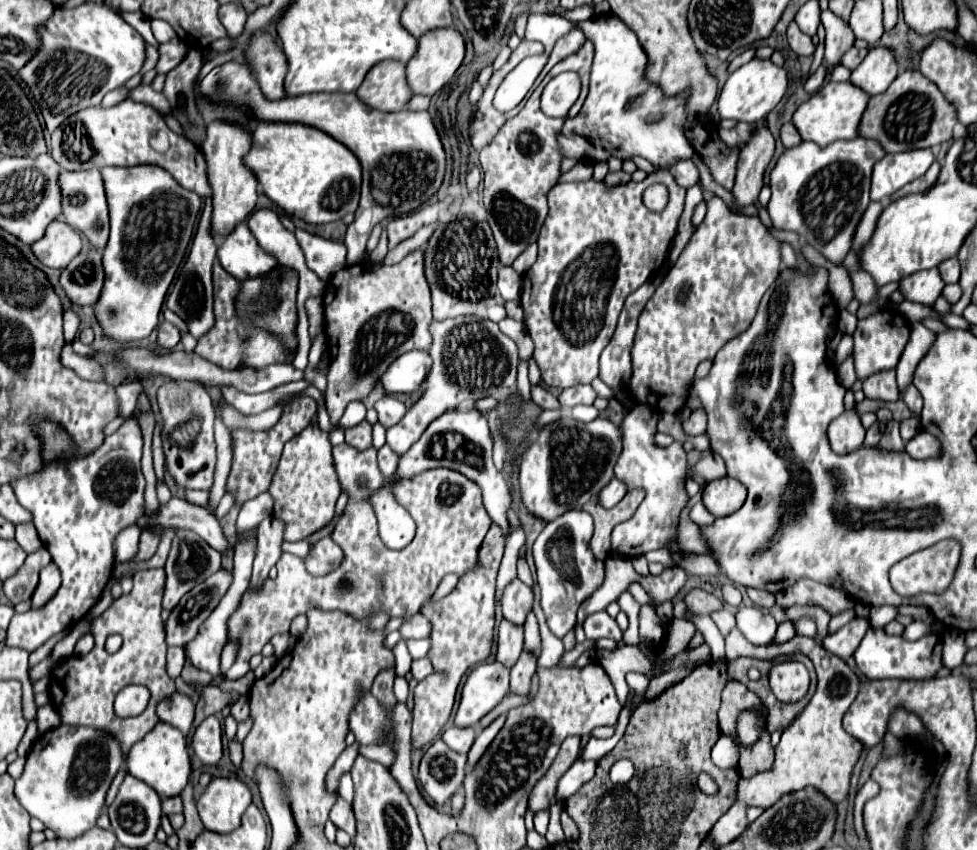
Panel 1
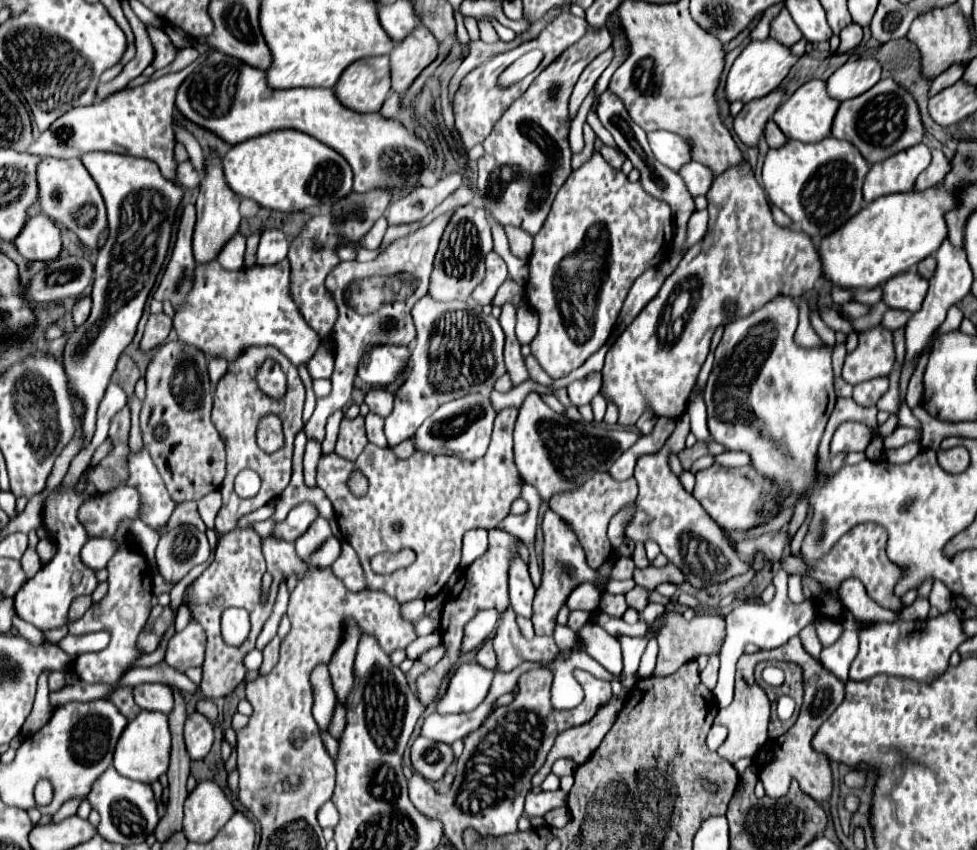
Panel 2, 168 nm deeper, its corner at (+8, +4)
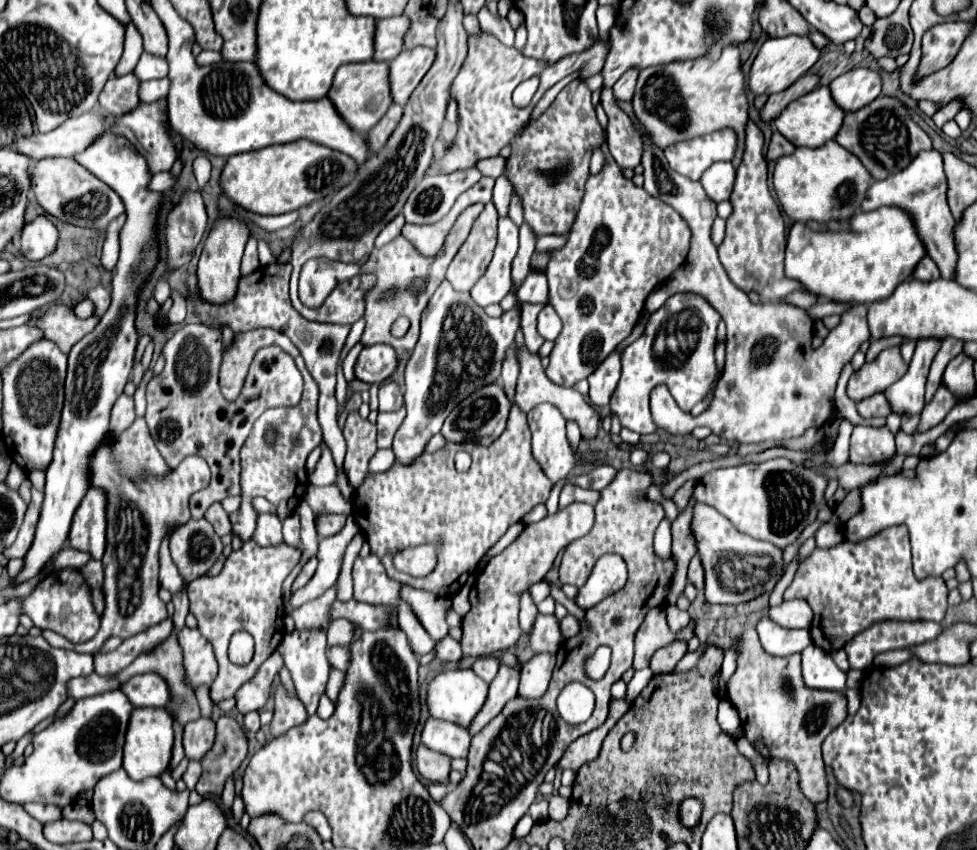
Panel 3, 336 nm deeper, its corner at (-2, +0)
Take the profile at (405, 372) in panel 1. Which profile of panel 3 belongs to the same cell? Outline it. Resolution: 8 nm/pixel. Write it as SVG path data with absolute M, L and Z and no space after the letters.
M372 345L364 347L356 361L356 377L364 383L384 383L390 379L398 369L398 355L388 345Z

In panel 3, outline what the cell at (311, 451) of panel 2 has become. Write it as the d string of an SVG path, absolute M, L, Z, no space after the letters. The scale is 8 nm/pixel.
M318 513L316 515L316 531L320 537L336 535L346 523L344 515L332 515L332 513Z

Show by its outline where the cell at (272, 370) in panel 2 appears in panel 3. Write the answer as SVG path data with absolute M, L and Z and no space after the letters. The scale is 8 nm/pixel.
M184 325L162 347L164 369L148 381L146 387L146 423L156 441L158 451L176 469L188 455L200 455L212 471L210 485L190 497L190 515L200 519L204 511L230 495L240 495L240 447L248 437L252 423L272 407L290 407L300 401L302 375L294 359L280 347L270 345L256 353L248 379L236 403L222 397L218 387L218 371L222 363L222 335L206 325Z

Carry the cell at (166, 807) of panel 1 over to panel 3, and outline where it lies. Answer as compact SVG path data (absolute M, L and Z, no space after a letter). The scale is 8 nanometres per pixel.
M190 761L190 765L188 765L186 773L182 775L182 779L184 779L184 783L186 783L186 787L188 787L190 791L192 791L192 789L194 789L194 785L198 783L200 773L202 773L202 765L200 765L198 761Z

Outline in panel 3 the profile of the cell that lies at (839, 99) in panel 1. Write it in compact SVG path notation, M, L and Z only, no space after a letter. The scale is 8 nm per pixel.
M822 85L822 87L816 87L814 91L810 91L808 95L796 99L794 103L790 103L788 109L784 109L784 113L774 121L774 127L796 147L802 147L802 145L818 147L836 137L836 133L842 127L842 119L844 119L844 111L834 103L830 89L826 85Z

